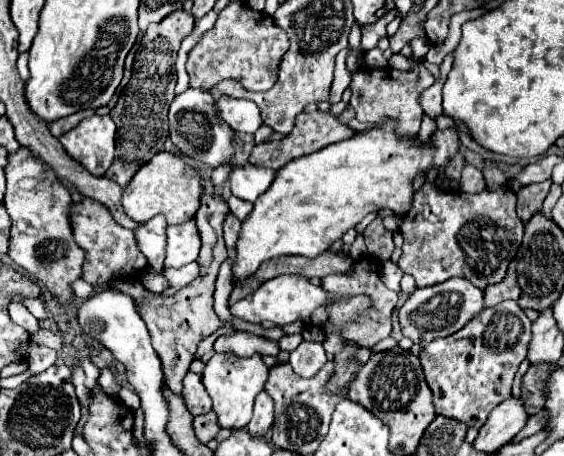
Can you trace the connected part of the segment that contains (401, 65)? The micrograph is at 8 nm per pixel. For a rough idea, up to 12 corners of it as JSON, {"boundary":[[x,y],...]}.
{"boundary":[[394,54],[388,64],[396,70],[410,70],[416,60],[414,56],[406,58],[402,54]]}

